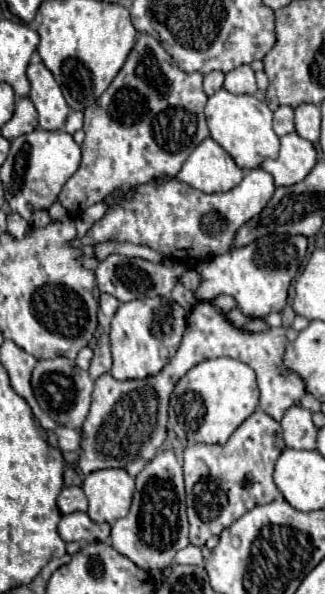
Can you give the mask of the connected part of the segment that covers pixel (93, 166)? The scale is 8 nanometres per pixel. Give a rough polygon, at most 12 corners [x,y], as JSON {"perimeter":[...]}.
{"perimeter":[[137,32],[85,114],[71,216],[177,176],[209,136],[203,76]]}

